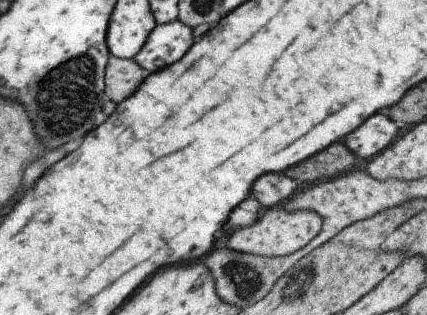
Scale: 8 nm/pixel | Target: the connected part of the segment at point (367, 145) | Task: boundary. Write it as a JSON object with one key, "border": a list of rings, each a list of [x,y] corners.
{"border":[[[375,113],[363,125],[359,125],[359,129],[347,133],[345,145],[359,159],[367,159],[373,157],[377,151],[385,149],[395,135],[397,135],[397,127],[385,115]]]}

